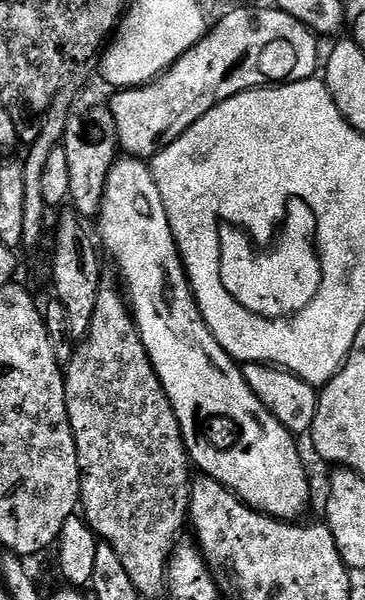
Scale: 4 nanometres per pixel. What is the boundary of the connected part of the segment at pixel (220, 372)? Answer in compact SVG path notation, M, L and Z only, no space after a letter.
M135 157L117 158L116 164L110 169L110 177L106 181L106 193L102 197L102 205L98 216L99 223L101 239L99 239L99 242L102 247L102 242L104 242L105 248L103 247L103 250L106 255L106 250L108 250L109 257L116 262L116 267L120 270L121 277L124 278L122 291L126 296L132 318L136 321L136 331L140 334L142 345L166 389L166 397L170 397L170 405L178 417L180 432L184 434L184 447L188 450L188 458L194 464L195 470L210 476L211 479L222 485L226 485L226 489L233 491L240 500L254 508L255 511L262 512L263 515L270 515L274 519L285 521L299 520L303 516L300 514L308 507L308 498L312 495L312 487L308 484L308 471L304 468L304 459L300 456L299 449L296 448L297 436L290 434L266 409L266 405L262 405L262 401L258 401L258 397L254 397L254 389L250 389L250 385L246 385L246 377L241 364L233 359L231 355L228 355L226 349L222 349L222 345L218 345L214 333L206 325L206 321L200 312L200 306L196 303L196 294L192 291L192 284L188 281L188 272L184 269L184 260L180 258L180 250L176 247L176 238L172 235L170 221L166 217L166 209L162 205L162 193L158 193L158 185L154 185L151 166L145 160Z

